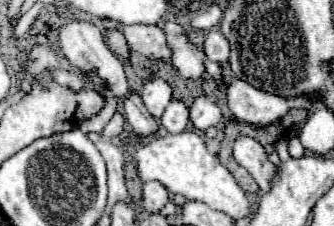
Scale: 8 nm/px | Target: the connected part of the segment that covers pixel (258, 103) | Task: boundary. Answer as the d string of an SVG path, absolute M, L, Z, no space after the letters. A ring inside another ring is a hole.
M238 78L228 84L226 100L236 120L248 122L254 126L268 126L284 118L292 108L310 110L318 102L316 96L308 96L308 94L292 96L292 98L268 94Z

